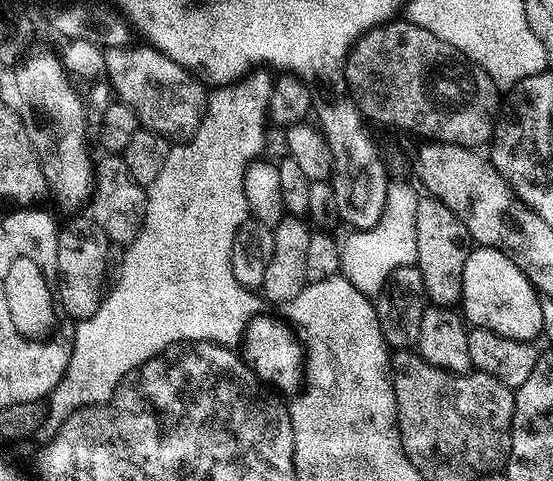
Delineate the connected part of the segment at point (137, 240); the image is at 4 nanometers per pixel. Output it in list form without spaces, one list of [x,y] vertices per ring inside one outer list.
[[[260,67],[253,72],[244,74],[239,81],[234,81],[231,85],[213,88],[208,93],[208,108],[204,110],[204,118],[198,131],[194,131],[194,135],[189,137],[187,141],[173,144],[169,148],[166,163],[162,166],[162,171],[158,171],[158,179],[154,179],[154,183],[150,183],[146,187],[143,221],[136,237],[123,250],[124,262],[118,279],[118,287],[114,287],[114,291],[106,294],[100,302],[98,311],[94,311],[94,315],[90,315],[84,321],[75,322],[68,365],[60,374],[60,382],[52,386],[50,390],[52,402],[49,400],[46,405],[46,417],[49,422],[51,420],[53,423],[65,421],[76,409],[82,409],[86,405],[100,405],[103,401],[109,401],[129,373],[135,373],[140,366],[145,365],[151,357],[156,357],[159,353],[164,352],[169,345],[178,345],[181,341],[214,341],[218,345],[235,346],[243,338],[244,326],[261,312],[261,298],[253,290],[242,288],[238,279],[234,279],[230,255],[232,254],[234,235],[250,217],[246,191],[243,190],[243,181],[248,165],[263,154],[260,152],[264,149],[264,119],[269,114],[268,104],[271,101],[273,82],[273,74],[267,68]]]

